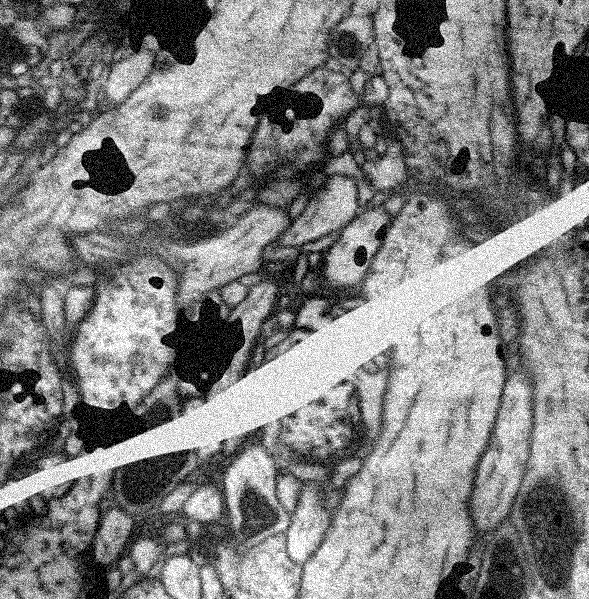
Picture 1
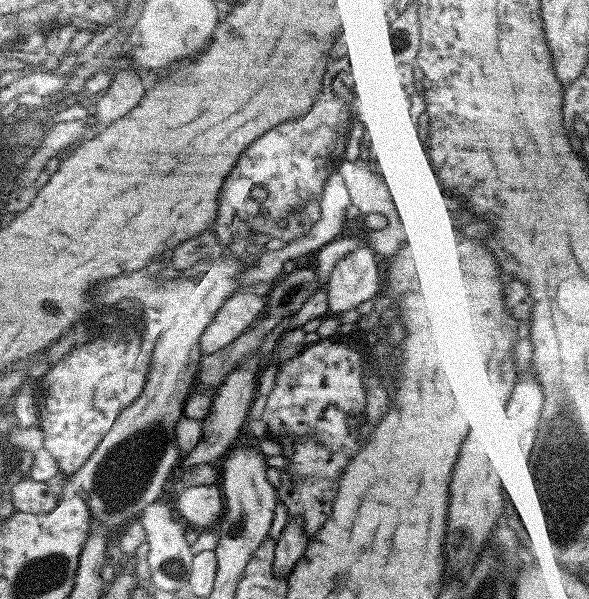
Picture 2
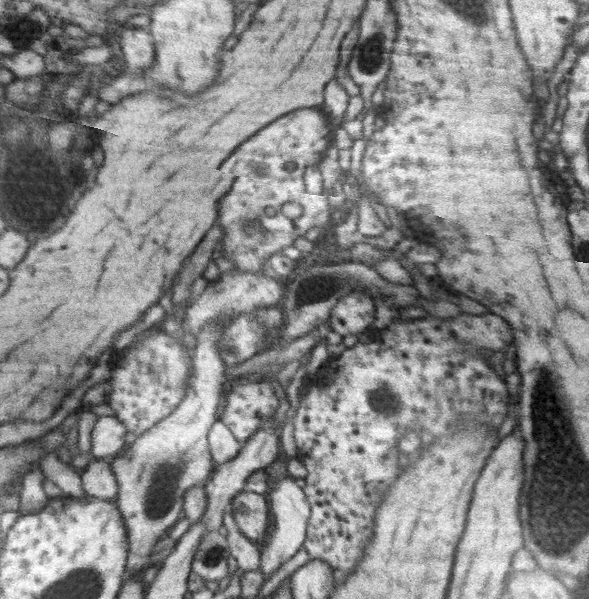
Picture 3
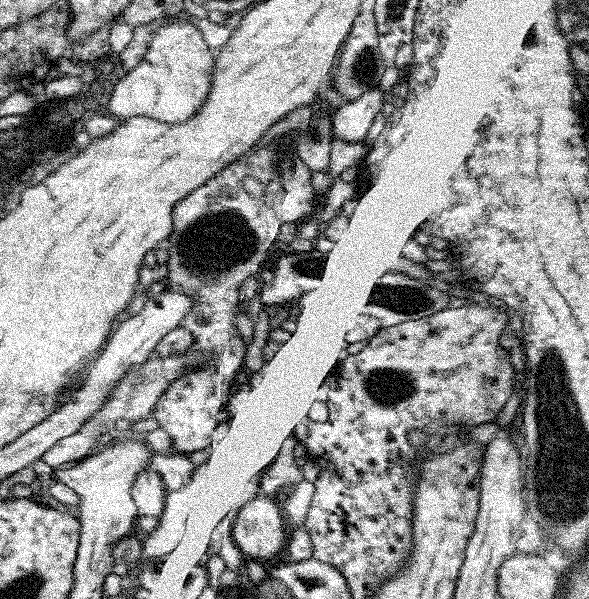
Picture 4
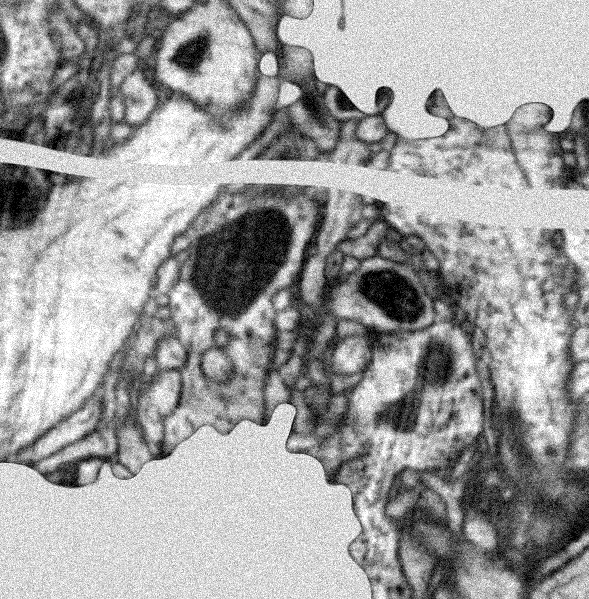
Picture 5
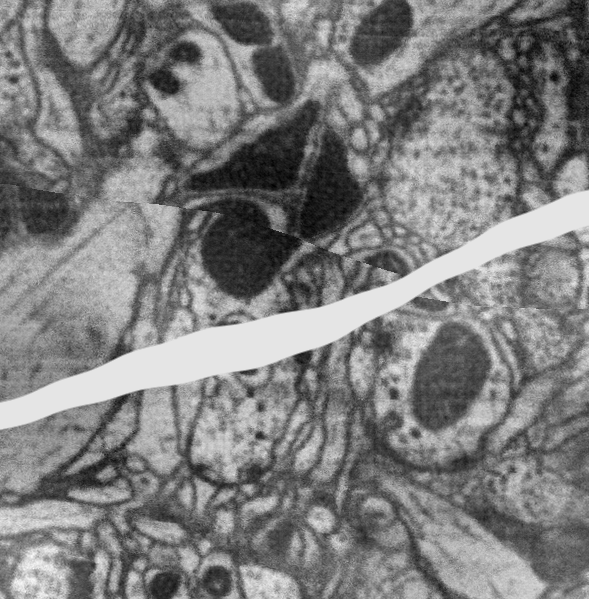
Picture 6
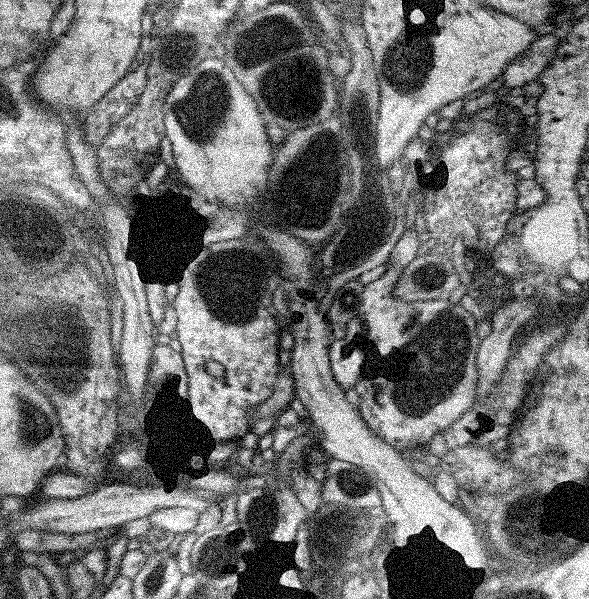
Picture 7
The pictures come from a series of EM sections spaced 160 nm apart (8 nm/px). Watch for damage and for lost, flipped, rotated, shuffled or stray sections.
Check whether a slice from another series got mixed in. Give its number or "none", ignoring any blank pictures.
none

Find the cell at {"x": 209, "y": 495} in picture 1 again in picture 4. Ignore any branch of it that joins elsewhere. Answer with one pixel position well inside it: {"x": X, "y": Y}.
{"x": 258, "y": 529}

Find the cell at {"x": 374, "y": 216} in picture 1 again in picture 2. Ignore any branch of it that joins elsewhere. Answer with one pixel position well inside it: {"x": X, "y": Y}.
{"x": 357, "y": 278}

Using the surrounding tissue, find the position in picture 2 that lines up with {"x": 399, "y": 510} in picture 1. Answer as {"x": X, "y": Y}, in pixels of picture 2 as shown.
{"x": 384, "y": 489}

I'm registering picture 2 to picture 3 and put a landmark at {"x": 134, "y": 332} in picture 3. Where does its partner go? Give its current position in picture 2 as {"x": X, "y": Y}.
{"x": 72, "y": 355}

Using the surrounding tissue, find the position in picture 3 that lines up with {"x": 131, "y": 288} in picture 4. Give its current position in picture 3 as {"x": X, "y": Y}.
{"x": 179, "y": 283}

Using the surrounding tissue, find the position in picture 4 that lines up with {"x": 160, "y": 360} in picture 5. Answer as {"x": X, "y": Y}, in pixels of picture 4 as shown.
{"x": 144, "y": 358}

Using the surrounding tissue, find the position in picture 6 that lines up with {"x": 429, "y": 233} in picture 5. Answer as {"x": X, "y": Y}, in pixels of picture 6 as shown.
{"x": 411, "y": 219}

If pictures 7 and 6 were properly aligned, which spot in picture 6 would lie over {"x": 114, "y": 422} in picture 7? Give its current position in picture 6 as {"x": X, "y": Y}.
{"x": 127, "y": 437}

